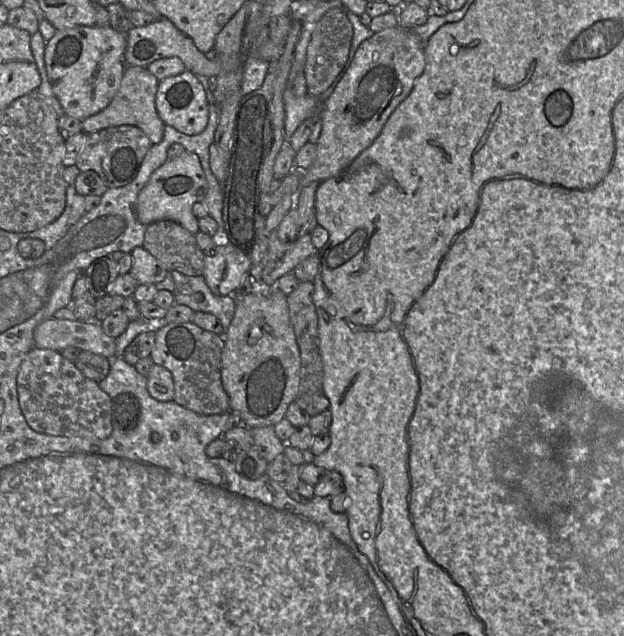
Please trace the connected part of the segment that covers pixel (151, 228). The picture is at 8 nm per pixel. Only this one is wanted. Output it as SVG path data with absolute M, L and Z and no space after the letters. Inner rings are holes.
M162 220L148 225L143 247L169 272L175 270L189 277L203 275L205 254L198 247L195 235L174 221Z

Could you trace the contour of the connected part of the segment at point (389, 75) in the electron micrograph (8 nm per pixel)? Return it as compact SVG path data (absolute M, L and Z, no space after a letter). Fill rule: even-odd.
M399 25L374 33L359 45L345 75L323 104L322 130L316 143L315 159L306 171L300 173L301 188L312 182L321 183L337 176L374 142L392 112L410 94L415 80L423 73L424 45L425 43L413 29L406 29Z

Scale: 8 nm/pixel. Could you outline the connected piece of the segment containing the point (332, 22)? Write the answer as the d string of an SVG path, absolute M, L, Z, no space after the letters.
M344 7L332 8L321 17L307 48L304 75L308 95L320 96L329 88L347 61L352 37L353 27L347 18Z

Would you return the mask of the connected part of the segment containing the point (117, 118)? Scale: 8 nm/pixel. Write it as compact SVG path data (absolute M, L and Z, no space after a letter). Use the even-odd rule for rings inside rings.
M126 66L120 88L112 101L105 109L81 122L82 132L90 134L110 127L131 125L140 128L152 144L160 143L164 137L165 124L160 119L155 105L158 83L159 80L147 68Z

